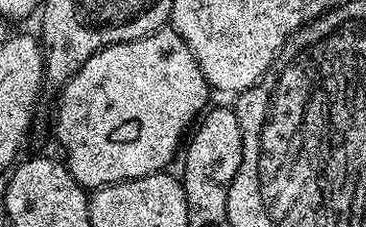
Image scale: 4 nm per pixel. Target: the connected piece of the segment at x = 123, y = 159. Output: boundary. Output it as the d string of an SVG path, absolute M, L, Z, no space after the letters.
M170 27L156 29L148 37L142 37L136 41L117 43L116 45L110 45L101 51L97 51L70 77L66 85L62 86L60 93L63 94L59 97L59 110L55 113L55 137L59 140L60 147L67 152L65 164L69 172L73 175L73 179L77 179L77 183L88 191L94 191L106 185L112 185L114 181L128 181L129 179L137 179L150 173L166 170L168 168L167 164L174 159L175 152L177 152L176 157L180 152L189 130L196 124L197 118L209 105L209 102L207 102L209 86L205 75L201 71L201 67L197 63L197 59L193 55L193 51L189 51L185 39L181 39L179 32Z

